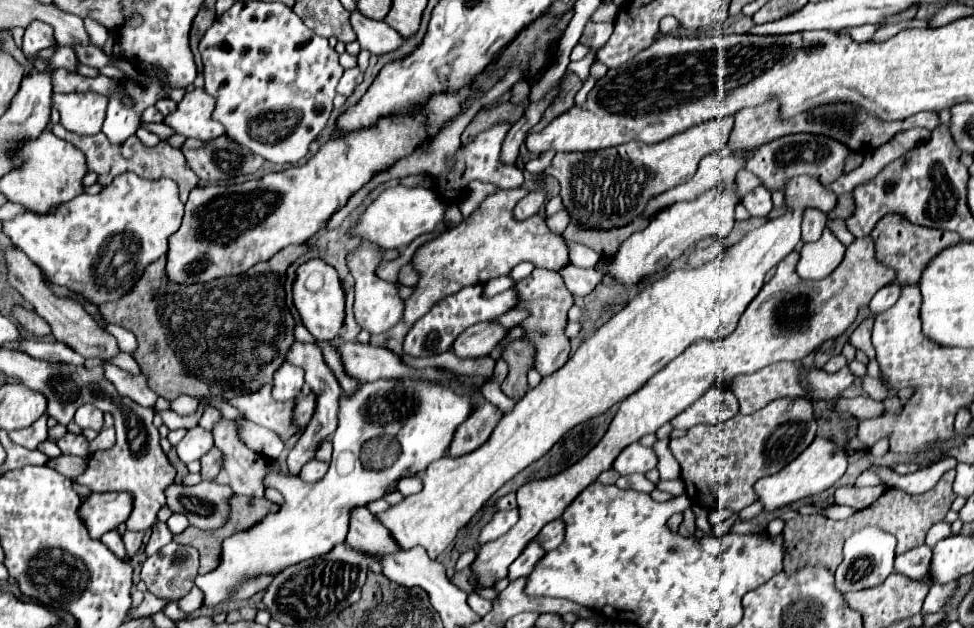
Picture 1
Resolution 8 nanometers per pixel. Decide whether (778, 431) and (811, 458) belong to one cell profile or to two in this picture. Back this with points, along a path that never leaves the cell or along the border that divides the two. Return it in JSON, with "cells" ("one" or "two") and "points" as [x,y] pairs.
{"cells":"two","points":[[770,476],[780,472],[785,466],[793,462],[795,458],[798,458],[801,452],[804,452],[809,447],[809,444],[813,442],[816,436]]}

